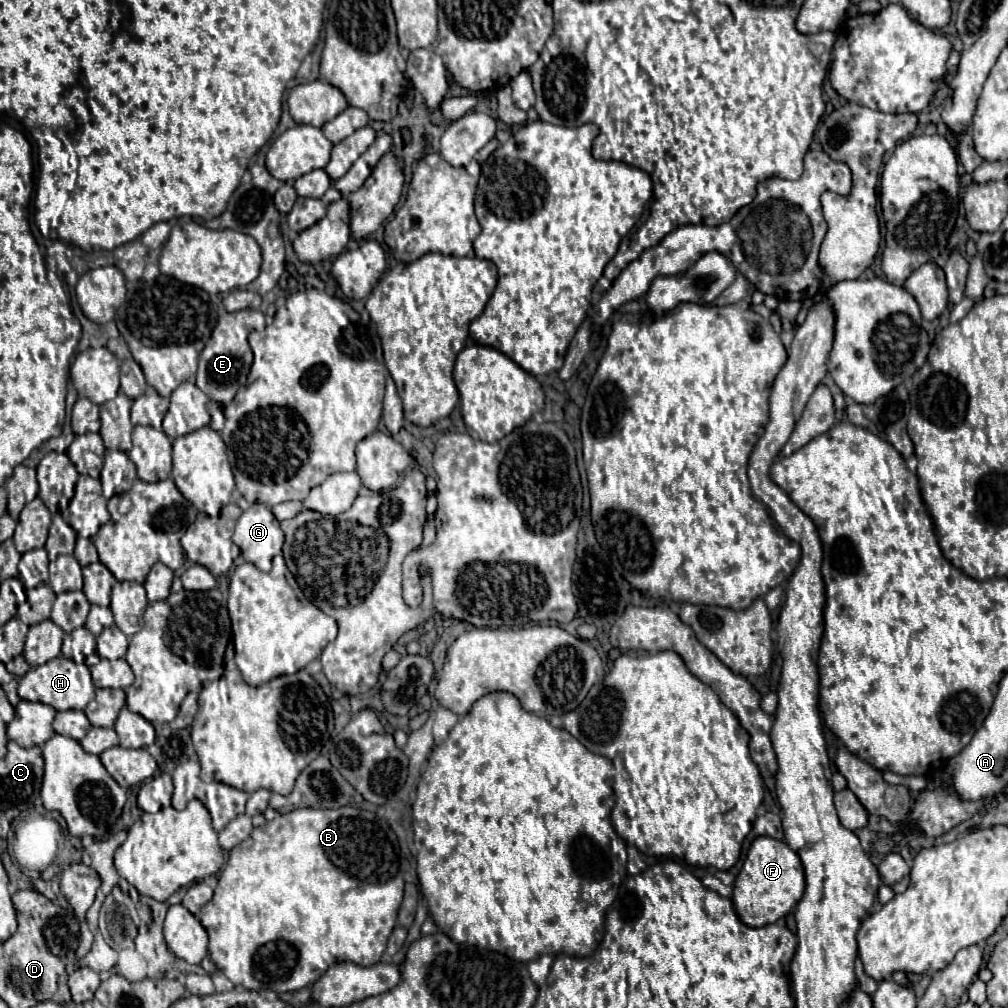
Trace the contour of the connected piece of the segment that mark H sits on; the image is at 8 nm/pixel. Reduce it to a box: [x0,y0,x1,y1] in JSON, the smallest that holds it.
[17,656,95,710]

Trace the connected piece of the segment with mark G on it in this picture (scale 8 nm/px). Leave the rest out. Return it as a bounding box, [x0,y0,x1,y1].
[233,504,283,572]

